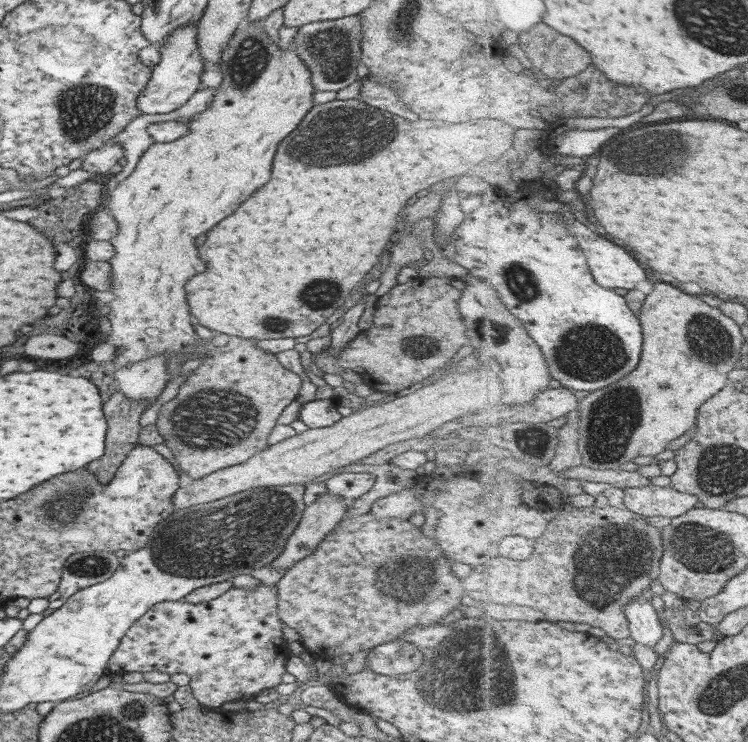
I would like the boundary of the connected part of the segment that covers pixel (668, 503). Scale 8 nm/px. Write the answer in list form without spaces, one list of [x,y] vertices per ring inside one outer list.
[[[641,486],[624,490],[623,507],[645,517],[668,517],[672,520],[700,507],[697,496],[681,493],[671,486]]]

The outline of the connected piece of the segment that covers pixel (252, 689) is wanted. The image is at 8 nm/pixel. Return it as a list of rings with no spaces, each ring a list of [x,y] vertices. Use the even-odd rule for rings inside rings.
[[[276,584],[268,587],[267,585],[259,585],[258,587],[248,588],[235,588],[231,587],[226,591],[223,591],[219,596],[198,604],[190,604],[182,599],[176,601],[158,602],[154,606],[151,606],[149,610],[143,616],[139,616],[133,626],[129,627],[123,636],[119,639],[119,644],[115,647],[115,650],[109,656],[106,666],[106,672],[116,673],[119,675],[127,674],[127,672],[149,672],[150,670],[157,670],[157,672],[163,672],[163,674],[175,674],[183,673],[189,677],[188,685],[192,689],[192,694],[196,698],[196,702],[199,705],[204,706],[221,706],[223,702],[229,702],[229,700],[245,700],[246,698],[253,698],[256,693],[265,690],[265,688],[274,688],[280,683],[281,676],[286,672],[284,669],[284,662],[287,662],[289,652],[287,645],[289,642],[283,639],[281,628],[285,625],[281,623],[281,620],[277,618],[276,596],[277,596]]]

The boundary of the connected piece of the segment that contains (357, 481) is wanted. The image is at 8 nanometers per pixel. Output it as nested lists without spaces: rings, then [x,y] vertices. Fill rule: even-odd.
[[[359,472],[359,474],[331,474],[324,477],[322,481],[331,496],[341,496],[344,501],[352,503],[373,487],[375,478]]]

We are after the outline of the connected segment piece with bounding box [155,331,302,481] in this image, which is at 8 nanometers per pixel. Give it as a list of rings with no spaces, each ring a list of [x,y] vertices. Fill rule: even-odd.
[[[217,331],[213,332],[213,336],[209,339],[200,339],[198,353],[201,355],[203,362],[201,361],[202,366],[195,368],[191,371],[191,374],[186,378],[186,380],[178,386],[177,394],[171,400],[161,404],[158,412],[156,413],[156,425],[164,438],[163,444],[169,448],[175,462],[173,466],[181,472],[181,475],[185,475],[191,478],[193,481],[199,478],[203,478],[207,474],[212,474],[216,470],[221,470],[227,466],[233,466],[237,463],[245,462],[250,456],[253,456],[255,453],[267,448],[266,438],[270,433],[270,430],[275,426],[276,418],[279,418],[279,414],[287,404],[295,400],[296,394],[299,394],[299,387],[302,381],[302,376],[298,372],[291,372],[286,368],[283,368],[279,361],[276,359],[276,355],[270,353],[269,351],[260,349],[255,345],[255,339],[242,339],[239,337],[229,336],[228,334],[221,334]]]

